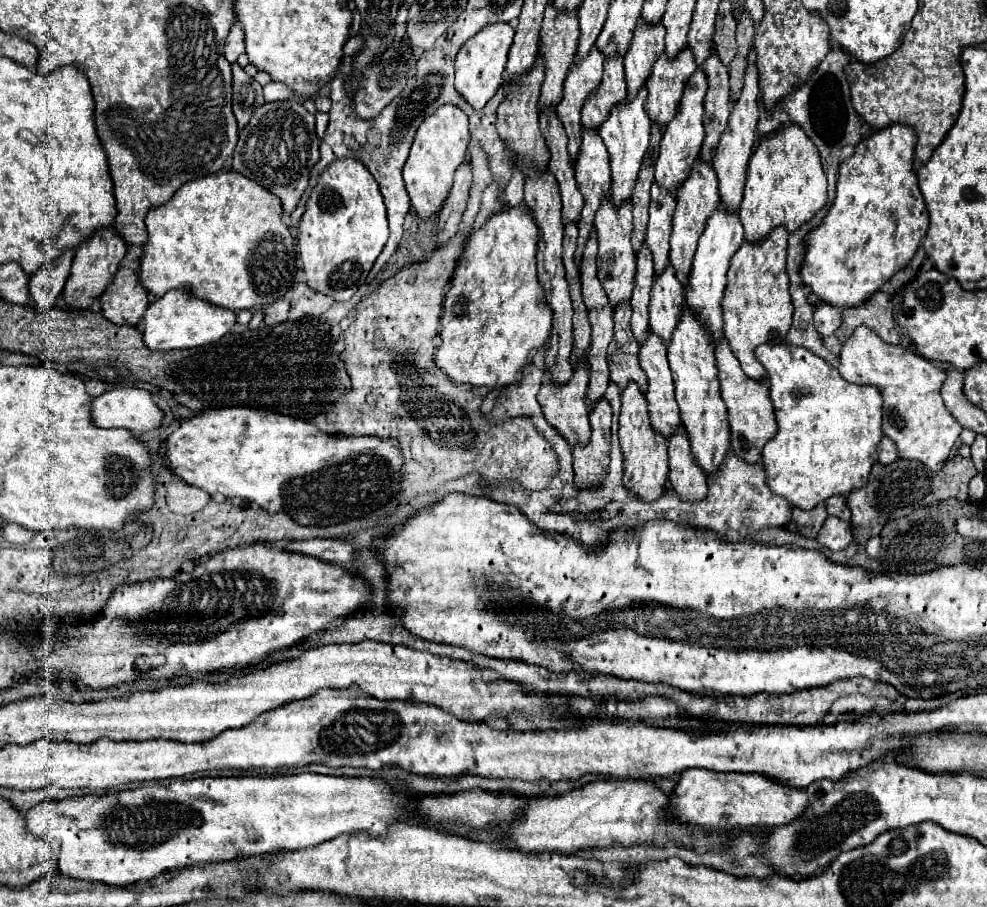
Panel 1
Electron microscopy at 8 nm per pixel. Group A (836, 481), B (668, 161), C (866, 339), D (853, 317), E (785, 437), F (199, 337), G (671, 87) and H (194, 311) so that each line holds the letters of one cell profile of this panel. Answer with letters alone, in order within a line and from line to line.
A E
B
C
D
F H
G

